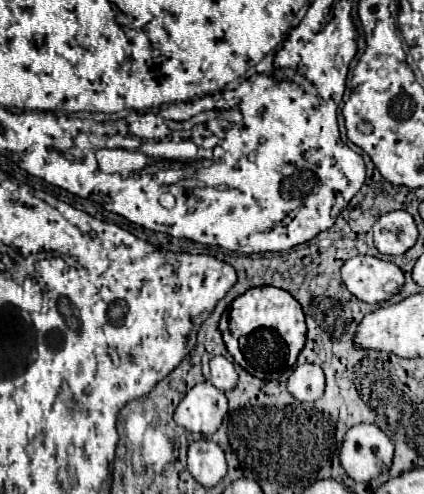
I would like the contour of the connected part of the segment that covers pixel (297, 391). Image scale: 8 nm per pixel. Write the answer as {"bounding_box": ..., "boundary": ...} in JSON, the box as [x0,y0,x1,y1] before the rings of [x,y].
{"bounding_box":[288,365,324,401],"boundary":[[[298,365],[288,377],[288,391],[298,401],[316,401],[324,393],[324,371],[314,365]]]}

